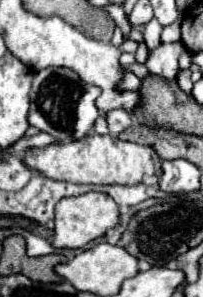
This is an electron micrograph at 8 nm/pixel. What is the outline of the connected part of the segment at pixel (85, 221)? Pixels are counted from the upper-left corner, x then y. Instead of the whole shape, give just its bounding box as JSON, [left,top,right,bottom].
[52,193,118,249]

